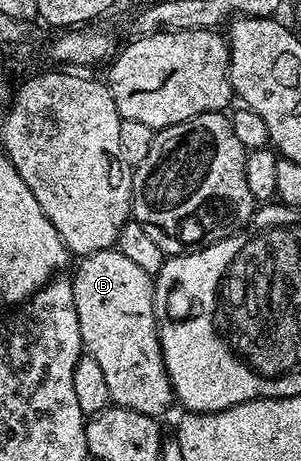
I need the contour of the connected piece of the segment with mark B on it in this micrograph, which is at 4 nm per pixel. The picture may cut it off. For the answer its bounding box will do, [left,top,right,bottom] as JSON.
[72,247,175,418]

